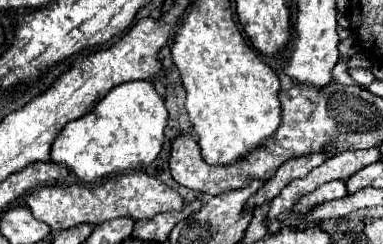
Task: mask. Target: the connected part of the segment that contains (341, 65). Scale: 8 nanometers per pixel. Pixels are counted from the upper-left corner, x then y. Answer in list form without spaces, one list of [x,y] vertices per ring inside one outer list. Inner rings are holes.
[[[340,58],[336,66],[334,66],[332,80],[338,82],[338,84],[354,84],[354,80],[352,80],[350,74],[348,74],[348,64],[347,62],[344,62],[342,58]]]

